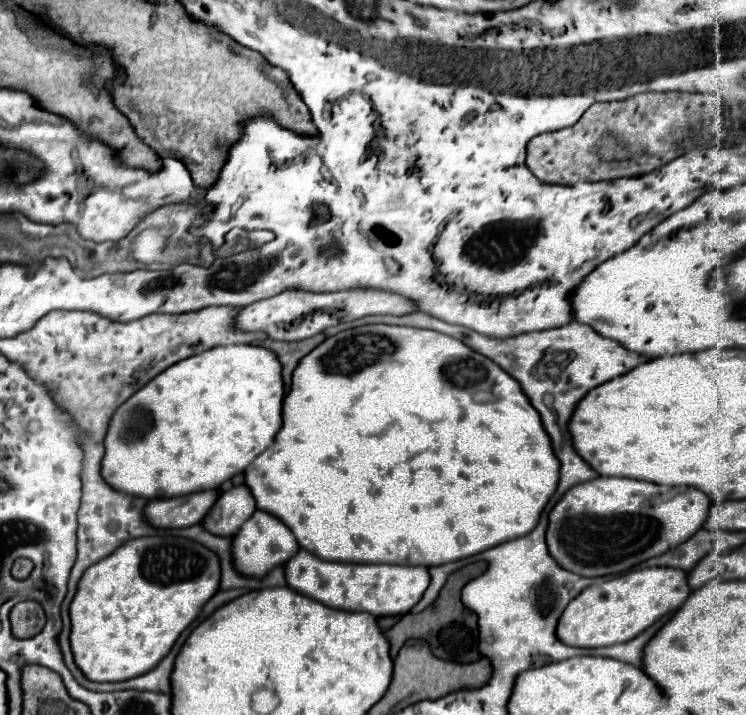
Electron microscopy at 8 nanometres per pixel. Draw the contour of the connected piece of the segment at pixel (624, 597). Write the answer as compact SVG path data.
M642 568L618 574L596 586L584 588L560 616L556 634L562 644L600 648L628 642L668 612L676 612L690 594L686 572L678 568Z

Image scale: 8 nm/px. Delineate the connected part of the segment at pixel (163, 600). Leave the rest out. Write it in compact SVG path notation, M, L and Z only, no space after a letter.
M174 536L128 540L80 578L70 604L70 646L76 666L92 682L120 682L150 672L218 586L218 556L202 544Z

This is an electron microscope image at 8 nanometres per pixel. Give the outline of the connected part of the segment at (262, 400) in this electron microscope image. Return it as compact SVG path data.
M234 344L200 352L166 368L112 414L104 438L100 474L104 482L118 492L128 492L144 500L178 498L198 490L214 490L234 474L244 472L246 466L272 444L282 426L282 398L280 362L266 348Z

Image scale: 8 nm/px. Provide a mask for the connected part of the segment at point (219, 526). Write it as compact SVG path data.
M236 486L224 492L214 502L214 508L208 510L208 514L202 520L202 528L216 536L218 534L234 536L240 524L244 524L244 520L248 520L248 516L252 516L254 510L256 510L256 502L250 490L246 486Z

